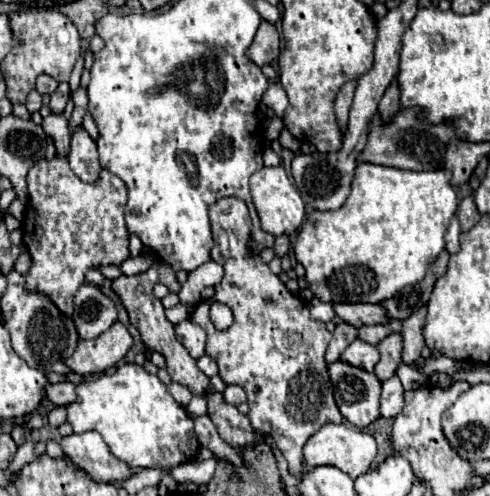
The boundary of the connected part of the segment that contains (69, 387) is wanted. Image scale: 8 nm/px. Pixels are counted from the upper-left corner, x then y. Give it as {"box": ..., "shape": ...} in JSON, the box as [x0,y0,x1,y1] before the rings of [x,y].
{"box":[44,382,76,406],"shape":[[[60,382],[60,384],[48,384],[44,390],[46,390],[46,400],[54,402],[56,406],[68,406],[72,404],[76,398],[74,398],[74,384],[70,382]]]}

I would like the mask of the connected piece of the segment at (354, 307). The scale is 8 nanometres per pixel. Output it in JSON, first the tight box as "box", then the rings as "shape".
{"box":[334,304,390,328],"shape":[[[336,304],[334,310],[346,324],[352,324],[356,328],[360,328],[362,324],[372,326],[372,324],[384,324],[384,320],[390,320],[388,312],[384,312],[380,304]]]}

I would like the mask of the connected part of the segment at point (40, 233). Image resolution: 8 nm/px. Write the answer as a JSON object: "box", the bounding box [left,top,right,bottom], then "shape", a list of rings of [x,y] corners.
{"box":[22,156,128,316],"shape":[[[66,156],[36,162],[28,172],[28,200],[22,218],[22,242],[32,258],[32,266],[24,276],[28,292],[44,292],[66,316],[72,316],[72,298],[86,282],[86,272],[98,266],[120,266],[128,258],[128,230],[124,224],[124,208],[128,200],[126,184],[108,172],[100,170],[96,182],[82,182],[70,168]]]}

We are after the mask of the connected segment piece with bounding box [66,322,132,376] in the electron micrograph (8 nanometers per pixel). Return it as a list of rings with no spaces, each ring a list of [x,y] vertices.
[[[114,322],[98,338],[80,340],[76,352],[66,360],[66,366],[80,376],[102,374],[118,360],[122,360],[130,350],[130,346],[132,346],[132,336],[120,322]]]

